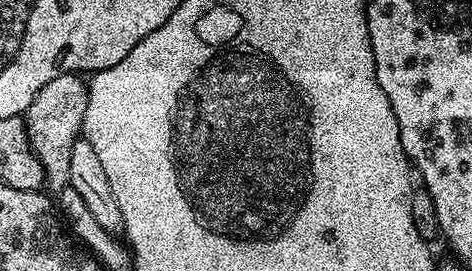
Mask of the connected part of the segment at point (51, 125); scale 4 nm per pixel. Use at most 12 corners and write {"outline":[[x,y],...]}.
{"outline":[[54,76],[23,114],[47,189],[70,180],[88,82]]}

